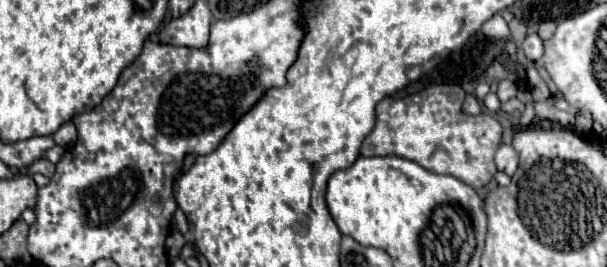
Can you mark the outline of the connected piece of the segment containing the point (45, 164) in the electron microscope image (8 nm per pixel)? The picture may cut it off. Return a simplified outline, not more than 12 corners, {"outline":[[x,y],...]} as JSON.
{"outline":[[43,158],[28,167],[30,175],[40,173],[49,178],[56,166]]}

